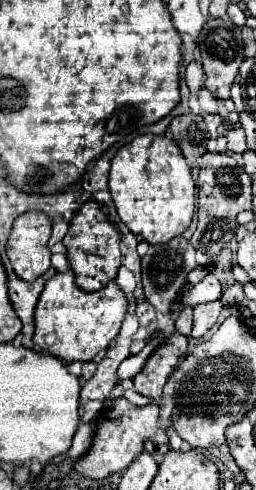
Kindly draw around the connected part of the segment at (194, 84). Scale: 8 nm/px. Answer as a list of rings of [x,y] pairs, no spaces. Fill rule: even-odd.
[[[191,61],[185,69],[185,81],[191,89],[191,93],[197,93],[199,87],[203,85],[203,67],[199,61]]]

